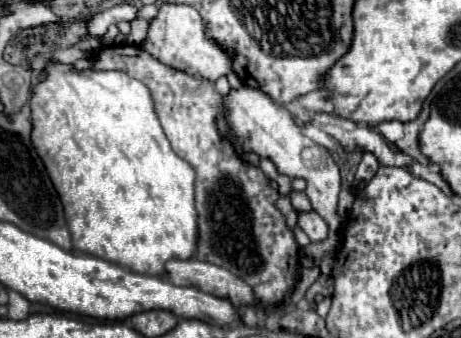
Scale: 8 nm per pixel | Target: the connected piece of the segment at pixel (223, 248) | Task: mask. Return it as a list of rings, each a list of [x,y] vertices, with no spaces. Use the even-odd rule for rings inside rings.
[[[111,45],[101,47],[95,53],[95,59],[91,57],[91,69],[97,71],[125,71],[133,79],[139,79],[145,83],[151,91],[155,113],[161,121],[161,127],[171,141],[173,151],[189,161],[189,165],[195,169],[195,201],[197,201],[197,213],[199,213],[199,251],[197,257],[205,257],[207,263],[219,265],[223,269],[229,269],[233,275],[241,277],[247,285],[253,287],[257,299],[261,305],[271,307],[283,299],[283,295],[293,287],[295,275],[297,275],[297,263],[299,263],[299,245],[285,225],[285,217],[275,209],[275,201],[279,199],[279,191],[271,189],[267,183],[265,173],[259,167],[247,165],[233,149],[231,141],[223,137],[217,129],[217,113],[221,109],[221,97],[213,89],[213,85],[207,79],[191,77],[183,71],[177,71],[173,67],[167,67],[153,59],[149,53],[145,53],[141,47],[133,45]]]

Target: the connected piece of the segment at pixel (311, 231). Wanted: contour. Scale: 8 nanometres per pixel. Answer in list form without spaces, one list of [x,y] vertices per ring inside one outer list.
[[[299,211],[297,215],[299,215],[297,225],[311,237],[311,241],[323,241],[327,237],[329,227],[327,227],[327,223],[323,221],[321,215],[317,215],[315,211],[309,211],[309,213]]]

